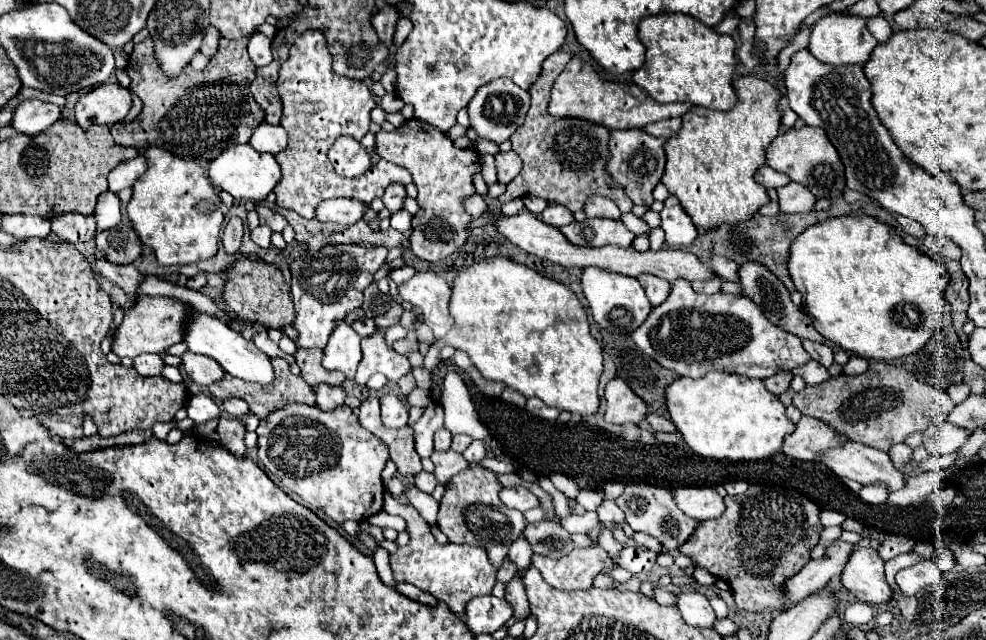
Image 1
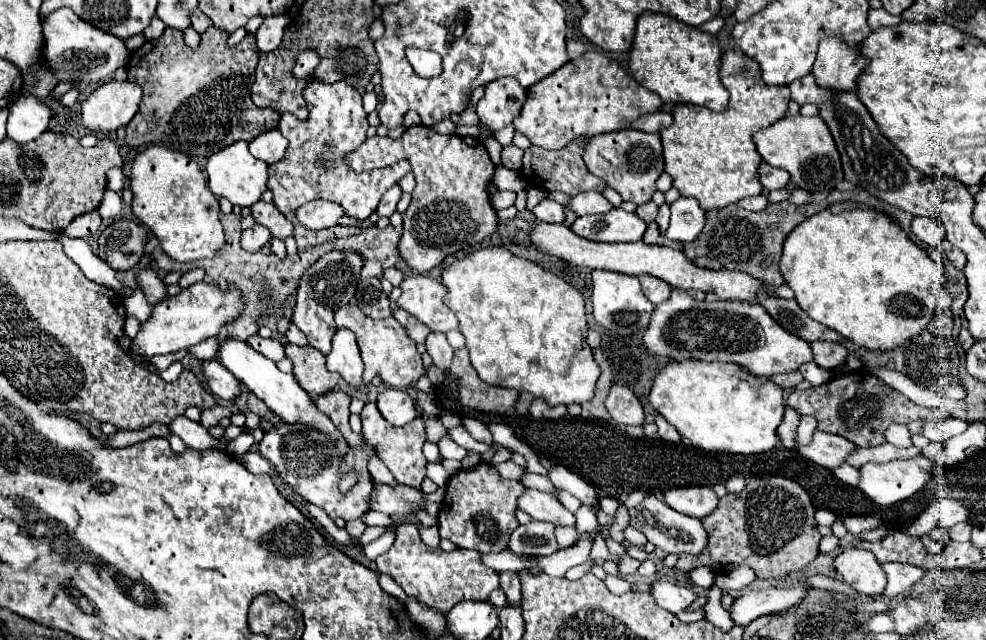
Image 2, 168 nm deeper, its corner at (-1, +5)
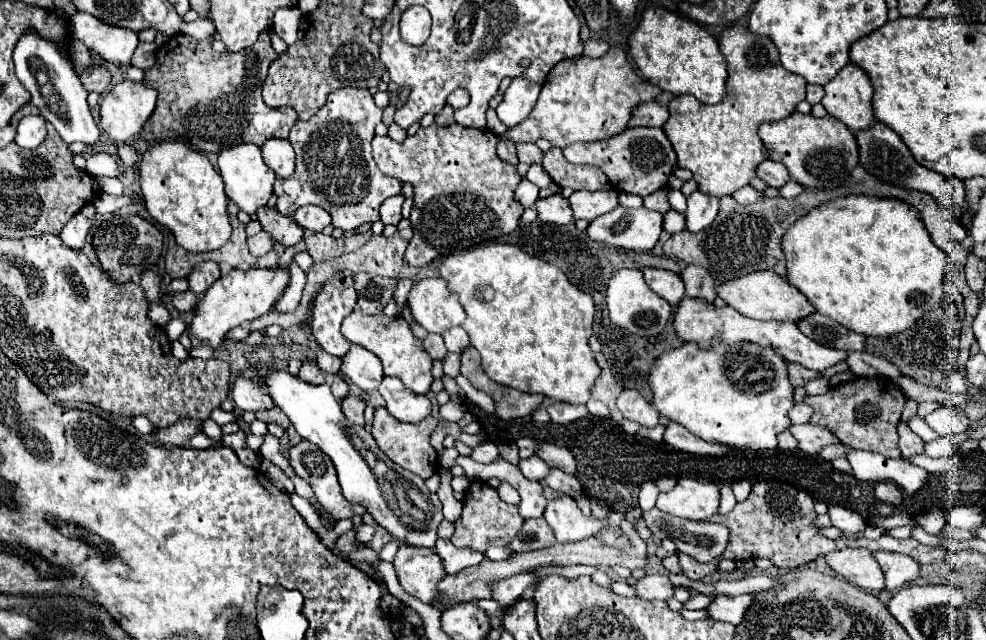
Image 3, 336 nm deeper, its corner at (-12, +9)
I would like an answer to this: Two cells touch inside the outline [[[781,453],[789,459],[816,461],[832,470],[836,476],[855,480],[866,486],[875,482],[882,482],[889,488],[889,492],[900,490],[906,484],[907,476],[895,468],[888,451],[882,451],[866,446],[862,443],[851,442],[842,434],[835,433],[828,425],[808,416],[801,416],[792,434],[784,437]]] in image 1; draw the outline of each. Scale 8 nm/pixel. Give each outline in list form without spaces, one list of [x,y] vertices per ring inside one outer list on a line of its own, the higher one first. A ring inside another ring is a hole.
[[[802,415],[792,434],[784,437],[781,453],[790,460],[815,461],[824,450],[840,446],[845,440],[821,420]]]
[[[848,439],[840,444],[840,446],[824,450],[824,452],[820,453],[819,457],[815,457],[815,461],[832,470],[836,476],[855,480],[863,486],[875,482],[882,482],[889,488],[890,493],[903,488],[907,480],[907,476],[895,468],[888,451],[873,449],[871,446],[851,442]]]

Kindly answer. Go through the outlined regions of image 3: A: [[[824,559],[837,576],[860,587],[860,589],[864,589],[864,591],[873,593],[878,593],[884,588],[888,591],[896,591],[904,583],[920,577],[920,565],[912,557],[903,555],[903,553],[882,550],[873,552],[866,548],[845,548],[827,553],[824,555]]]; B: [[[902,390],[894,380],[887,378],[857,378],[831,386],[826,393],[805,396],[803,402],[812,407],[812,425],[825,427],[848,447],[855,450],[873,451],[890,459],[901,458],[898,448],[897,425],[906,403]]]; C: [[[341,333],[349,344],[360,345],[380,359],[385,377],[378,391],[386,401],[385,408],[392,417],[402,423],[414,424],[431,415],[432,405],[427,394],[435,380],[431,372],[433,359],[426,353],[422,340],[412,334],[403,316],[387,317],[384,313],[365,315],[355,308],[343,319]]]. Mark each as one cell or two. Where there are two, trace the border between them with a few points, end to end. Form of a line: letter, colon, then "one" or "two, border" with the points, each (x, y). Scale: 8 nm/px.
A: two, border (873, 552), (873, 557), (884, 575), (885, 587)
B: one
C: two, border (385, 376), (395, 376), (412, 391), (417, 394), (426, 395)

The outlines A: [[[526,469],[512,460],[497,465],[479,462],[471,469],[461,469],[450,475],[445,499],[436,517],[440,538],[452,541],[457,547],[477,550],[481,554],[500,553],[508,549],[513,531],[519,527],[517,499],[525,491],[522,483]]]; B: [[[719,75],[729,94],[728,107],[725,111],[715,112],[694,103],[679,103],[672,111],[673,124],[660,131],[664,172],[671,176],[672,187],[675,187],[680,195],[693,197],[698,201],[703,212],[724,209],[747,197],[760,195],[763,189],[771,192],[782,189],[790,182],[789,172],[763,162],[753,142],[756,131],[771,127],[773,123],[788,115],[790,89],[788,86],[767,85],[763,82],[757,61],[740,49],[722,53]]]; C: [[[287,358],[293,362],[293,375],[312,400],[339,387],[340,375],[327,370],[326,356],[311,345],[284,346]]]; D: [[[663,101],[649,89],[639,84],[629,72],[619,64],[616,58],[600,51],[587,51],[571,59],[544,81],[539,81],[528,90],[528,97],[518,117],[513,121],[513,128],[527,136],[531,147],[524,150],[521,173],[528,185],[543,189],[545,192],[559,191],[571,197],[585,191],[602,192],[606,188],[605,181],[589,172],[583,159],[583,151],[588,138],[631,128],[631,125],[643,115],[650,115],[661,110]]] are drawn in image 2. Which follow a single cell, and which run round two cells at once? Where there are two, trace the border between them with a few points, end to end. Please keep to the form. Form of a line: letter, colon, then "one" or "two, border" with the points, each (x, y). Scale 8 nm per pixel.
A: two, border (494, 465), (498, 472), (506, 478), (521, 480)
B: two, border (762, 161), (758, 167), (757, 176), (764, 188)
C: one
D: two, border (587, 138), (584, 135), (576, 136), (563, 147), (555, 149), (532, 144)

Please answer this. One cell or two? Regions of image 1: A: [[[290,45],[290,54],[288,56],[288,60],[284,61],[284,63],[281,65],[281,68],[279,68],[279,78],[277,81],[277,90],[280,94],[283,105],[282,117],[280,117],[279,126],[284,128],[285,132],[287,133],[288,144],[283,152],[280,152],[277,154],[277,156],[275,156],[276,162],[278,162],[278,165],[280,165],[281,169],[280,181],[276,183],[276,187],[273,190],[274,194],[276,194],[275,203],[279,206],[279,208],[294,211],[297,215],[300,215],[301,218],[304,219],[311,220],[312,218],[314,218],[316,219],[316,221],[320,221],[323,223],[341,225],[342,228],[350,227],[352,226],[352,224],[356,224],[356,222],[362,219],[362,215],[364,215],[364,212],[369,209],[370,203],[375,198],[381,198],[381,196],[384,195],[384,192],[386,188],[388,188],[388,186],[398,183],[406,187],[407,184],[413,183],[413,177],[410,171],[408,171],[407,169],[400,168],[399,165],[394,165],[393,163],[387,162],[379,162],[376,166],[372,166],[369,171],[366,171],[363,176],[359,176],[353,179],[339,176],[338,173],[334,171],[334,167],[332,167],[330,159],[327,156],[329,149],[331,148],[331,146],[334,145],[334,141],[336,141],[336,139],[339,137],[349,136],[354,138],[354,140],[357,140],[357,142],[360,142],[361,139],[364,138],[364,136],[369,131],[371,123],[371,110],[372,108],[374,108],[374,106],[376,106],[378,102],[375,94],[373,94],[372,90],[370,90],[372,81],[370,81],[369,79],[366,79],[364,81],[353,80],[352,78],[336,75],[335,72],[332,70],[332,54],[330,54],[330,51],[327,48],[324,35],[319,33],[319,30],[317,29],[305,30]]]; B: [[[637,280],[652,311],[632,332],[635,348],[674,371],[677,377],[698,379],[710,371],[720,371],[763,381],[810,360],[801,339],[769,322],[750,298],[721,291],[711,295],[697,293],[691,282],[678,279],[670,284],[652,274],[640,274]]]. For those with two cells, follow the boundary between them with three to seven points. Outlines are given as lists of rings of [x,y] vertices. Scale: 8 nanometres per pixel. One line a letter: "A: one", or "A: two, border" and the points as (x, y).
A: two, border (368, 205), (350, 197), (328, 198), (324, 199), (315, 208), (314, 217)
B: two, border (671, 284), (666, 299), (652, 307)

